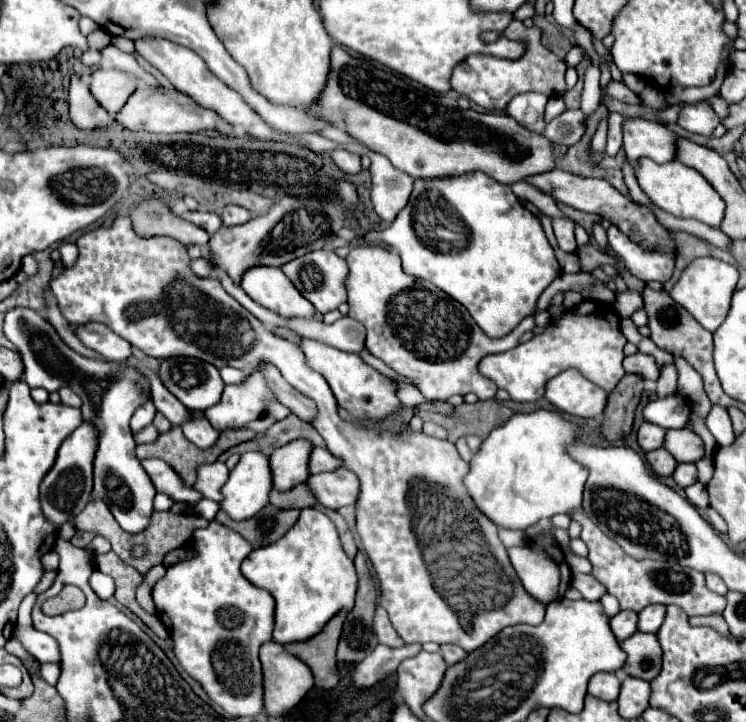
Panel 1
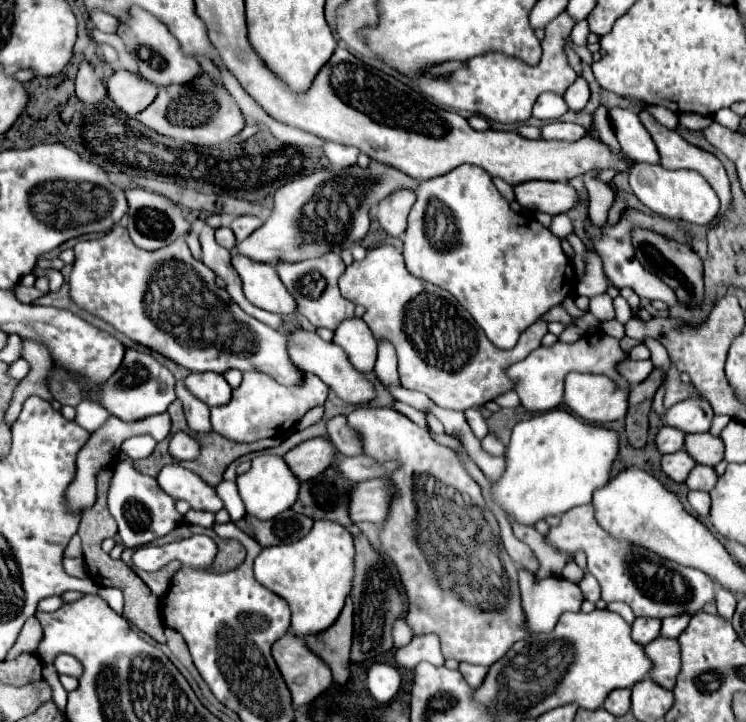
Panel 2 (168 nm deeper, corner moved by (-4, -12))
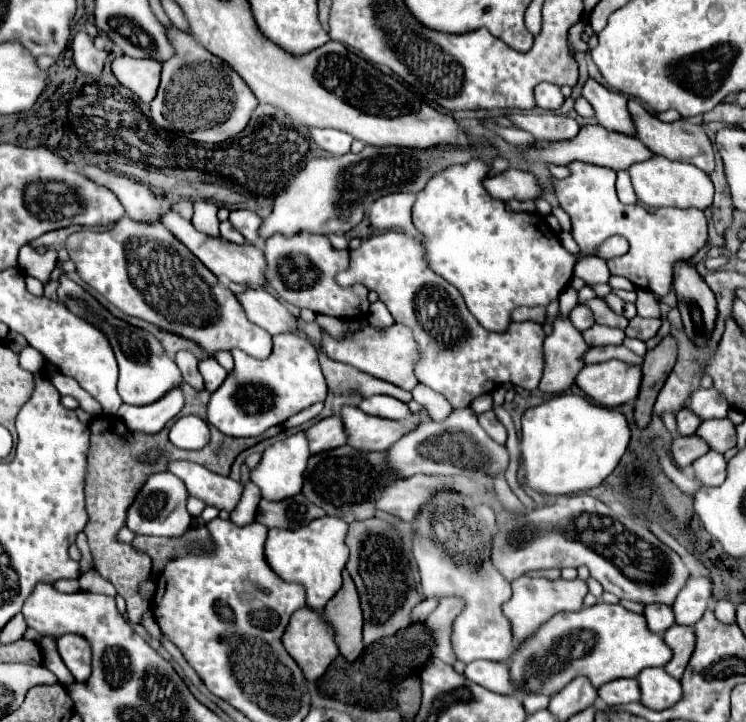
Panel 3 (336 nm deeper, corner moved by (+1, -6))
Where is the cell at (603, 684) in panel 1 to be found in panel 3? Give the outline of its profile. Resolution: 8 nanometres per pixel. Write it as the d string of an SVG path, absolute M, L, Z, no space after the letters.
M618 678L618 680L606 682L604 686L600 686L598 696L608 706L630 704L630 702L640 700L640 686L638 686L638 682L634 678Z

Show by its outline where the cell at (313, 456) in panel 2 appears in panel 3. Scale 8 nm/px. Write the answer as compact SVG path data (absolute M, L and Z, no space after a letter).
M328 416L308 428L308 440L310 440L310 450L312 454L328 448L338 448L346 444L346 432L344 432L344 422L340 416Z

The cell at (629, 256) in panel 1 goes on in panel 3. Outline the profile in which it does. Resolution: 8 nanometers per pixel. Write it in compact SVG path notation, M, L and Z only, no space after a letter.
M570 162L568 178L552 178L554 194L572 220L572 236L584 254L592 254L598 244L610 236L624 236L630 250L624 256L608 260L608 268L616 276L628 278L636 288L648 290L656 296L668 294L672 286L672 270L678 262L692 258L708 242L708 220L698 208L658 208L650 214L646 208L634 204L626 206L616 196L616 172L604 166L586 162Z

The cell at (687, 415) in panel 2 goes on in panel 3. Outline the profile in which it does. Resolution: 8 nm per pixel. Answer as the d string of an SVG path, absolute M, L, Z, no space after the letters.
M698 388L696 392L690 394L686 406L690 410L696 410L696 414L700 414L702 420L724 418L724 416L728 416L728 410L730 410L728 400L716 388L710 388L710 390Z

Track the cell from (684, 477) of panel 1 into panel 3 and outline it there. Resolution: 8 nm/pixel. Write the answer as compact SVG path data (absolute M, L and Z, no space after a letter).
M710 450L694 462L696 478L700 478L706 486L720 486L726 480L726 464L724 454Z

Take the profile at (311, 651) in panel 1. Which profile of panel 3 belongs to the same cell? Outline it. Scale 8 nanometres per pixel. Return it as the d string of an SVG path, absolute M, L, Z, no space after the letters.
M344 572L344 584L338 594L334 594L332 600L326 604L324 618L336 630L336 644L340 646L340 654L350 662L356 660L364 650L364 616L356 584L348 572Z

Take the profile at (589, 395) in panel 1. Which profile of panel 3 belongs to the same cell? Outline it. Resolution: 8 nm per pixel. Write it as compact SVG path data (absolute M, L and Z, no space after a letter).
M620 360L584 366L576 376L576 384L582 388L582 392L606 408L618 408L630 400L636 400L640 382L642 368Z

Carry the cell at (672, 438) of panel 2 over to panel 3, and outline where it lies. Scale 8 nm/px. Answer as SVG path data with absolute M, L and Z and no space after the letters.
M682 408L678 414L676 414L676 420L678 420L678 430L682 436L690 436L698 430L698 426L702 424L702 418L698 414L694 414L690 408Z

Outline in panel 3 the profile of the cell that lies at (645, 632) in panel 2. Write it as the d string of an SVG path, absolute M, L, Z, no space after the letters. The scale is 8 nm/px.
M648 604L644 610L644 616L648 618L648 626L652 632L666 632L668 626L674 626L674 612L668 604Z

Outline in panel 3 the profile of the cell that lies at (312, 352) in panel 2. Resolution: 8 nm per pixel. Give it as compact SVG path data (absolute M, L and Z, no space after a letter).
M264 288L246 290L236 294L250 322L262 326L272 336L292 332L296 328L296 318Z

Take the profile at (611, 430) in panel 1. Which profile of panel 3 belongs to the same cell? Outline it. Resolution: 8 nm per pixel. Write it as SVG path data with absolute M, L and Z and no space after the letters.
M670 334L666 338L662 338L662 342L656 348L646 352L644 364L642 364L644 378L642 378L640 394L638 394L638 400L634 406L634 420L640 428L648 426L648 422L650 422L656 396L662 390L668 374L672 372L672 368L676 364L676 356L678 356L678 344Z

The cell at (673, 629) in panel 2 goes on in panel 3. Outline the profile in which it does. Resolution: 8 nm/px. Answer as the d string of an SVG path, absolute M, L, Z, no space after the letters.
M690 576L674 602L676 624L694 626L708 608L712 598L712 582L704 576Z

